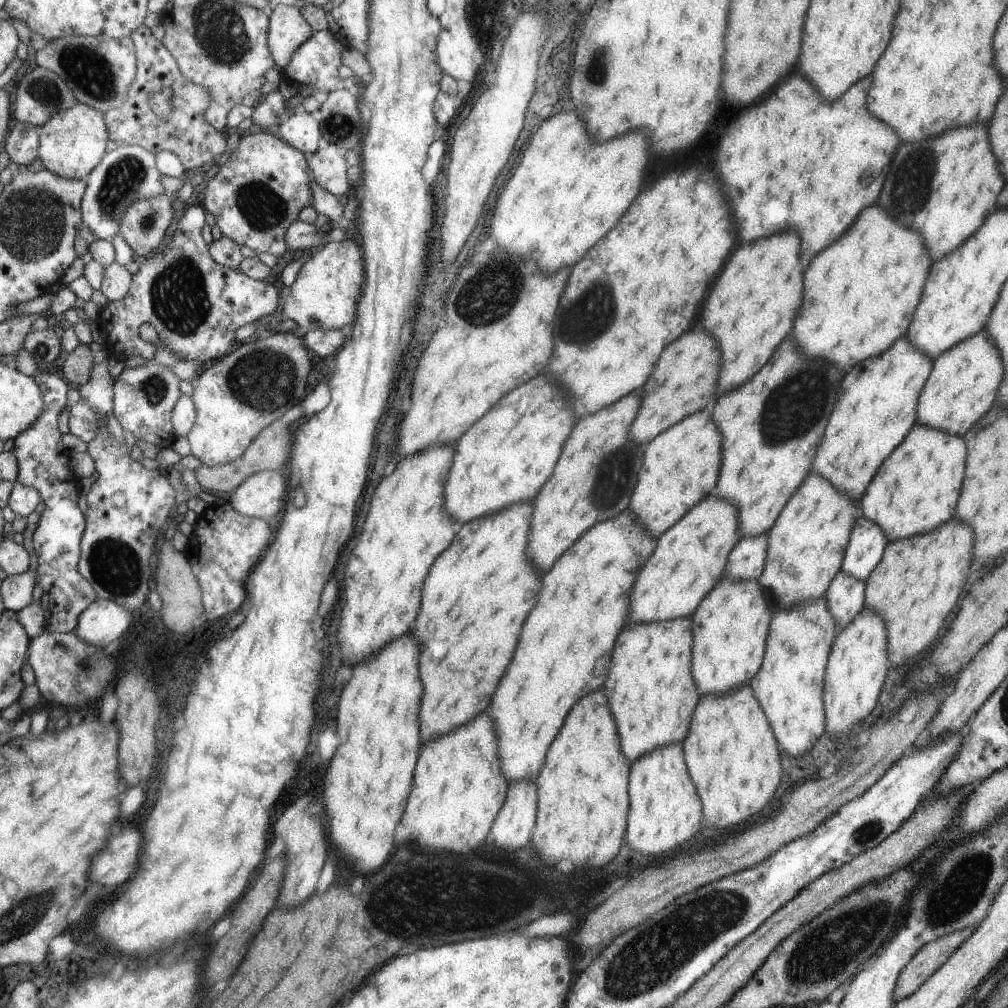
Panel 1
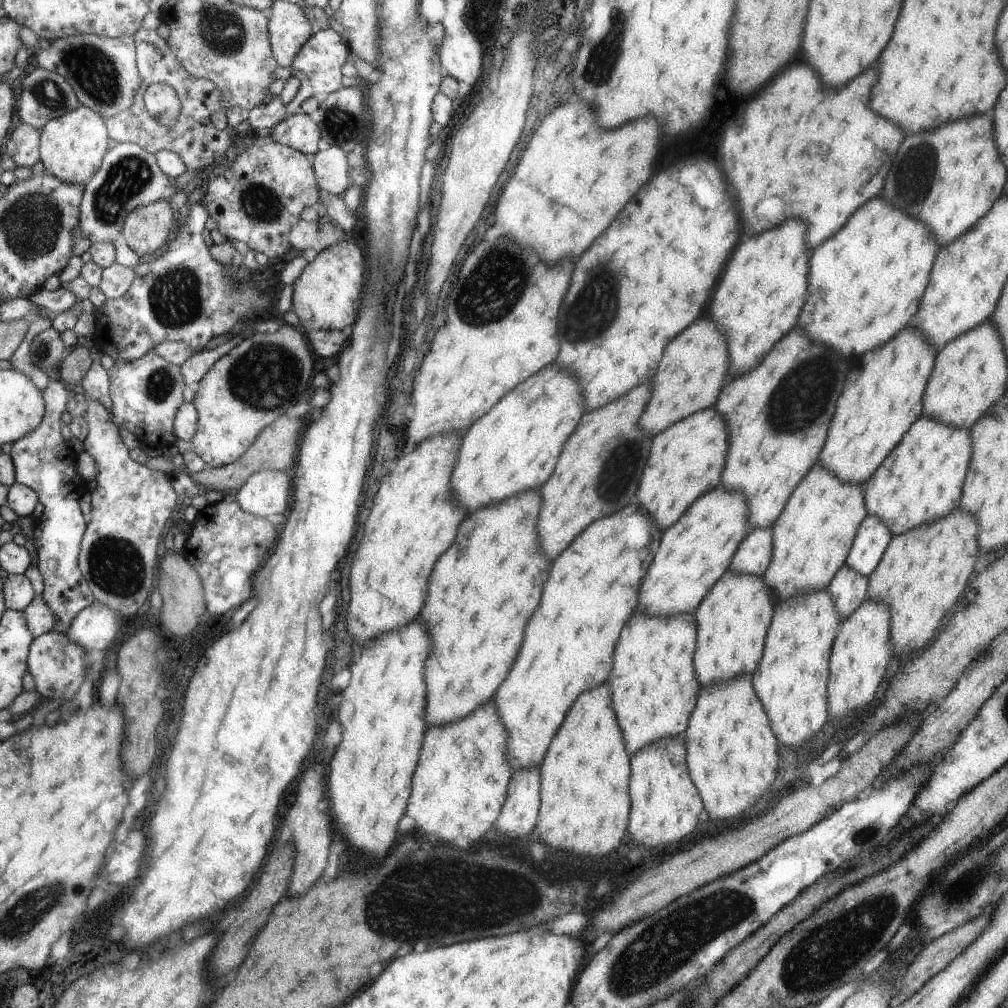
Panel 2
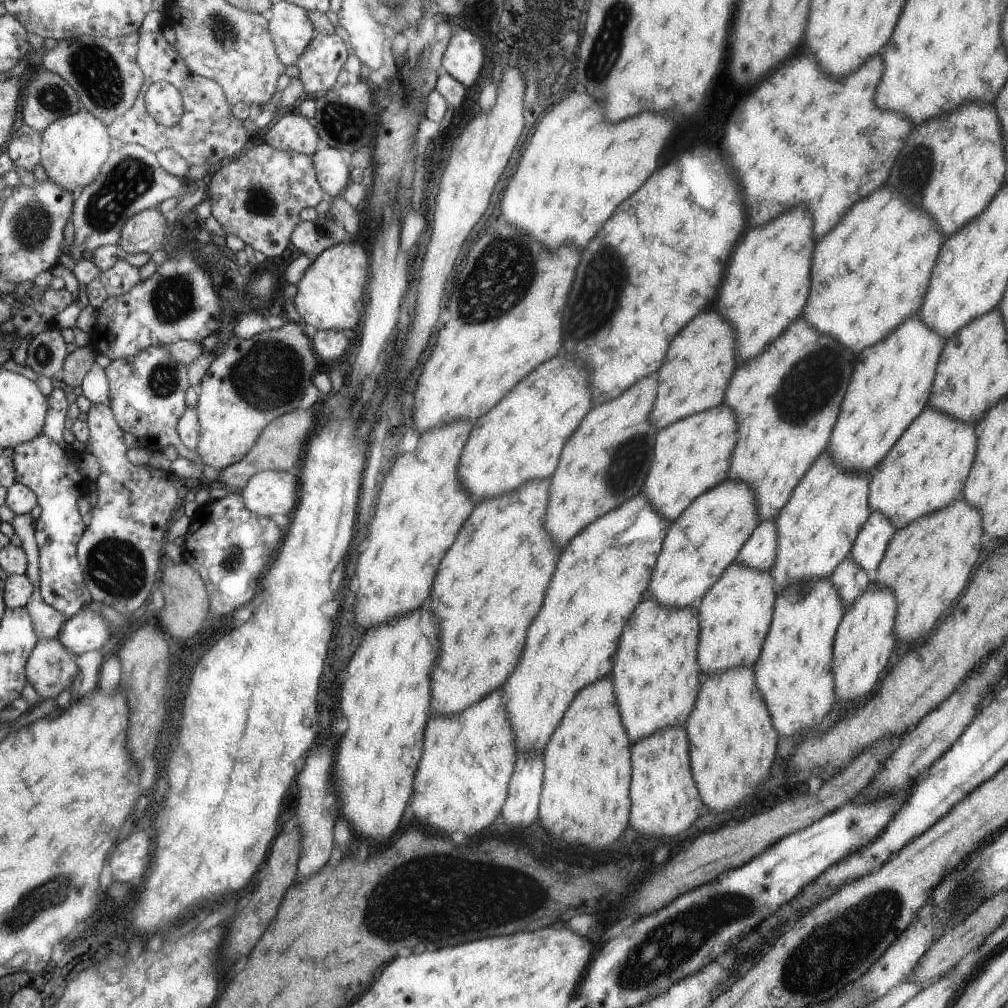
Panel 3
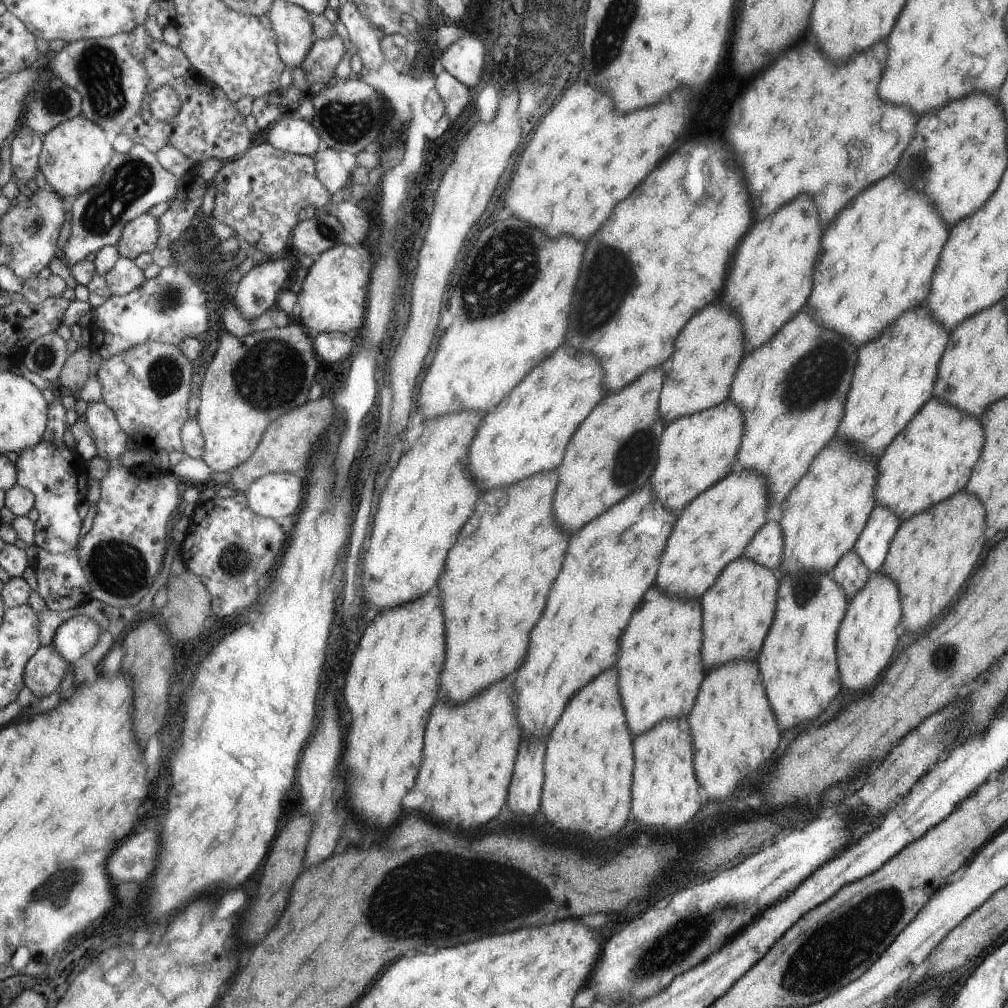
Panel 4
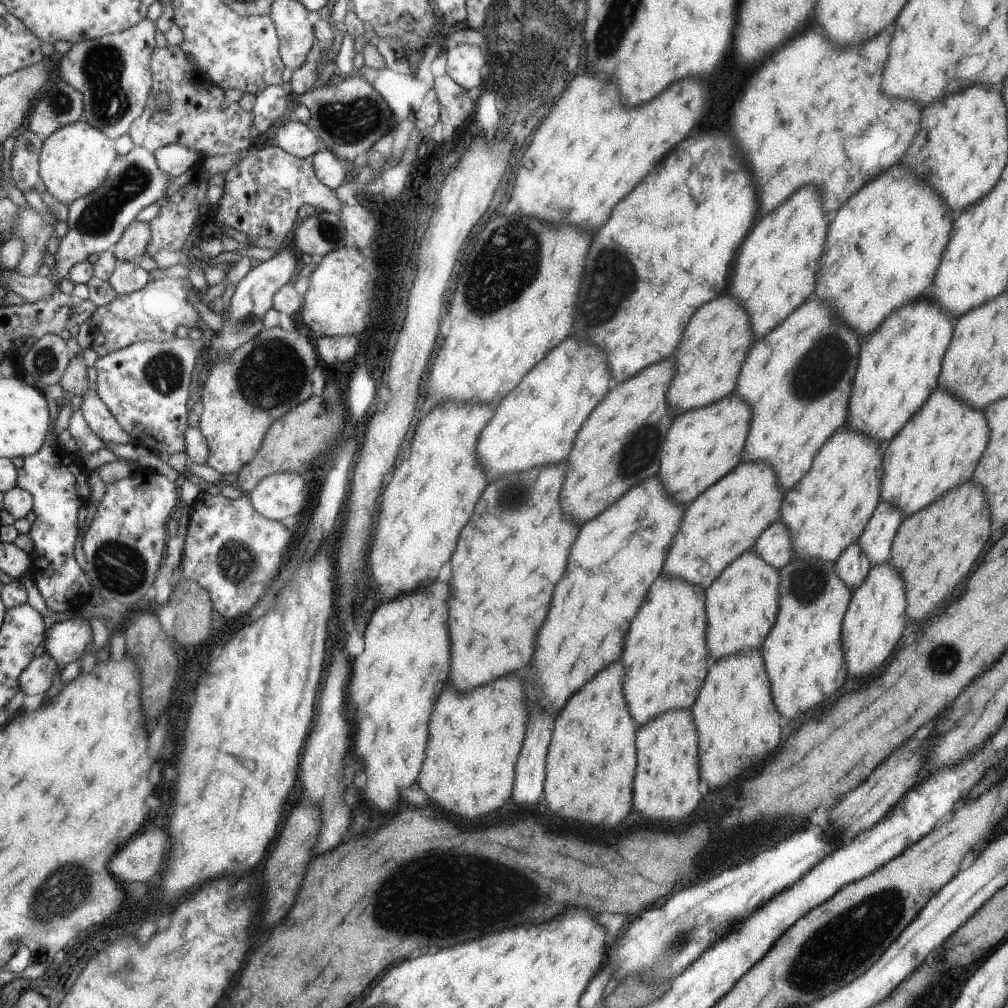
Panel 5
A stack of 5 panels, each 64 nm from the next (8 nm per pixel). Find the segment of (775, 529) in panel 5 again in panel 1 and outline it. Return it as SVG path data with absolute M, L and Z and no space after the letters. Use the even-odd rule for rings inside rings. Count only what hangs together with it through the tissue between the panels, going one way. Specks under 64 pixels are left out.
M765 533L755 537L741 537L726 560L722 577L732 581L757 581L765 565L767 546L768 537Z

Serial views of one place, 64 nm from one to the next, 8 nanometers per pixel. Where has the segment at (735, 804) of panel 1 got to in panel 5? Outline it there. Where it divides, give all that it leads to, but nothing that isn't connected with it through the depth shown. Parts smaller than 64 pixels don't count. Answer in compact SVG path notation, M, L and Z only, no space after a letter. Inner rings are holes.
M761 648L725 656L711 664L707 684L703 684L699 700L691 706L699 748L703 748L703 778L711 788L719 788L733 776L741 776L749 764L767 758L779 744L779 714L769 692L771 684Z

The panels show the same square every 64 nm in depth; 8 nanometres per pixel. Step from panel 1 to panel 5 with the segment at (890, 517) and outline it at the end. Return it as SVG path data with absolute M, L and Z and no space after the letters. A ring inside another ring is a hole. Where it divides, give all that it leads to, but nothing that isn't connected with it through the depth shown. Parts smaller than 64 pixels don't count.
M935 387L926 402L914 412L898 434L884 445L881 501L899 504L906 516L917 512L949 488L967 482L981 452L990 428L983 410L957 400L949 391Z

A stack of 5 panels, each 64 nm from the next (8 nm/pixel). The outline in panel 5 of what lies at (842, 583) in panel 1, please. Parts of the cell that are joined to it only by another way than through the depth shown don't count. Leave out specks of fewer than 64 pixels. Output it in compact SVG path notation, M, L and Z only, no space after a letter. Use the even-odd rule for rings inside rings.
M857 542L850 544L838 556L833 566L839 578L851 588L851 591L864 581L869 567L871 567L871 564Z

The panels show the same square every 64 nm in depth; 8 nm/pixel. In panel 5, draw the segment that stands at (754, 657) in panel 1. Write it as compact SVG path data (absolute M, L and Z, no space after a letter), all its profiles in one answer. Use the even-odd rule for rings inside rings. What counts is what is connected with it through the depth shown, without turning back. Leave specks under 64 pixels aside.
M743 551L705 589L707 620L711 620L711 632L707 632L707 644L711 644L711 662L737 652L760 648L765 634L777 618L780 596L777 592L777 570L766 563L755 551Z

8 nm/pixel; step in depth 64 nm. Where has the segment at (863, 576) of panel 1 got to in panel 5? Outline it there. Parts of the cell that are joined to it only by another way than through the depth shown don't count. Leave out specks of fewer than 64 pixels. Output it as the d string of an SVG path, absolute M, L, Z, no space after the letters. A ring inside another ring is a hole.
M881 500L878 502L865 530L856 540L871 566L888 562L894 536L903 518L895 505Z

